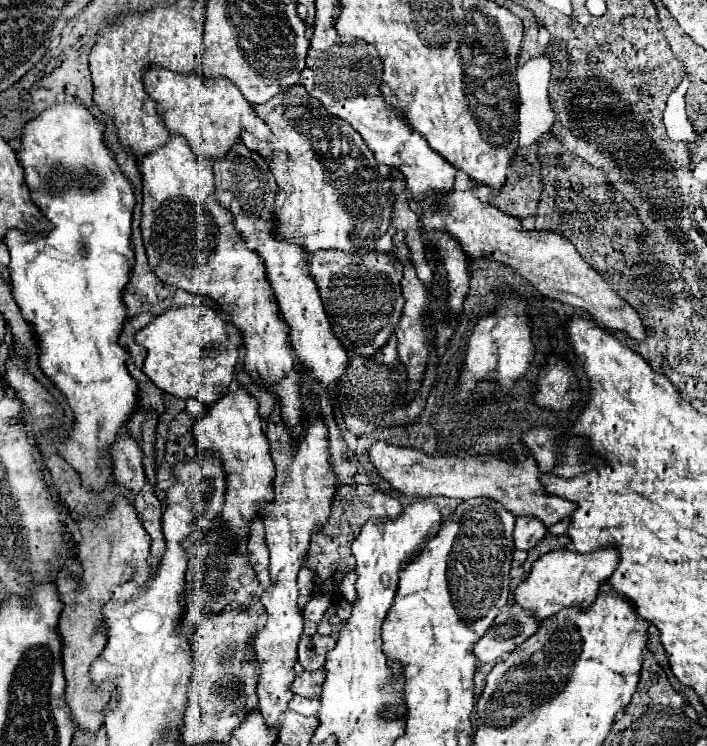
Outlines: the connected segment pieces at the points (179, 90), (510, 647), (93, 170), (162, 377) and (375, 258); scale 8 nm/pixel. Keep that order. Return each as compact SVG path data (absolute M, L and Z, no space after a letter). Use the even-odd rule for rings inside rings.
M152 63L144 69L142 81L148 95L152 95L152 99L156 99L160 105L160 115L166 123L166 129L186 137L194 153L200 157L224 157L224 153L240 141L242 129L254 133L256 139L274 141L274 135L264 119L254 115L254 109L246 103L244 95L240 95L240 89L230 79L208 79L196 73L174 73Z
M512 605L508 611L502 611L486 635L476 643L474 655L480 663L492 663L500 655L512 653L526 639L530 639L540 629L540 623L532 611L524 611L520 605Z
M78 99L72 103L54 103L36 119L28 121L20 133L20 149L16 155L18 163L24 167L24 179L32 201L42 209L54 229L40 233L8 229L4 241L10 251L8 269L12 295L22 309L24 319L28 319L38 335L42 371L66 395L68 405L76 415L74 427L65 438L55 442L58 451L80 473L84 487L102 491L110 479L110 469L102 471L98 467L102 461L100 449L116 439L122 423L134 413L138 395L138 385L126 369L128 353L118 345L118 335L126 319L122 293L134 265L134 251L130 245L130 223L136 203L134 187L116 163L112 149L104 143L104 123L100 123Z
M186 305L170 309L142 327L136 333L136 343L146 347L148 355L142 371L160 391L178 399L194 397L208 407L224 395L232 381L238 363L240 331L208 305Z
M316 251L310 259L310 275L314 277L326 315L332 323L334 335L348 349L350 355L372 355L398 327L404 295L400 291L400 279L404 265L392 253L368 251L368 253L346 253L346 251Z

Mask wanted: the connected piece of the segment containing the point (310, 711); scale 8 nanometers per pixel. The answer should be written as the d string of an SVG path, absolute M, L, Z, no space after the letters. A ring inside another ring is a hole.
M294 695L288 707L302 715L314 715L318 711L318 699L306 699L302 695Z

